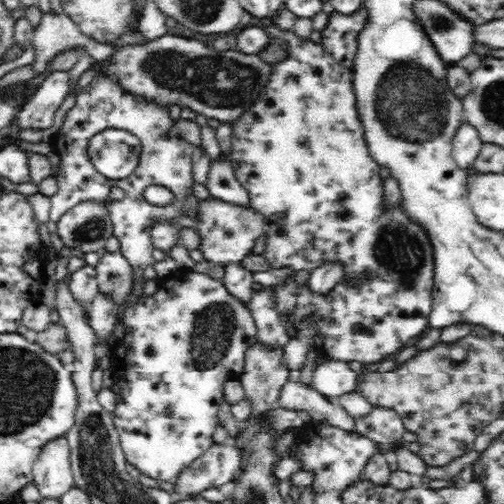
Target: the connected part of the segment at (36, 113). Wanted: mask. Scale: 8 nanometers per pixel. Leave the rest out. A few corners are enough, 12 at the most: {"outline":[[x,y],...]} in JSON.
{"outline":[[52,71],[9,128],[44,130],[69,93],[67,71]]}

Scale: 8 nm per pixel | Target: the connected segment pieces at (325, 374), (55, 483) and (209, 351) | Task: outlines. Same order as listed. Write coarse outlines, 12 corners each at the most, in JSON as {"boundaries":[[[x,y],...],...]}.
{"boundaries":[[[328,358],[314,370],[312,386],[335,401],[356,390],[347,362]],[[66,435],[44,444],[33,481],[42,497],[75,485]],[[191,270],[120,313],[111,417],[176,482],[215,442],[250,307]]]}

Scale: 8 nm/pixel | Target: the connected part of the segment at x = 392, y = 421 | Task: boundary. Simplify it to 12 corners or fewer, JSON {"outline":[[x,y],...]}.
{"outline":[[376,407],[355,431],[386,456],[407,430],[394,410]]}

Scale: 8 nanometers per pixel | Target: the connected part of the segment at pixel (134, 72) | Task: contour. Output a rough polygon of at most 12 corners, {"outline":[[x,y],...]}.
{"outline":[[167,33],[95,76],[158,108],[231,124],[274,63]]}

